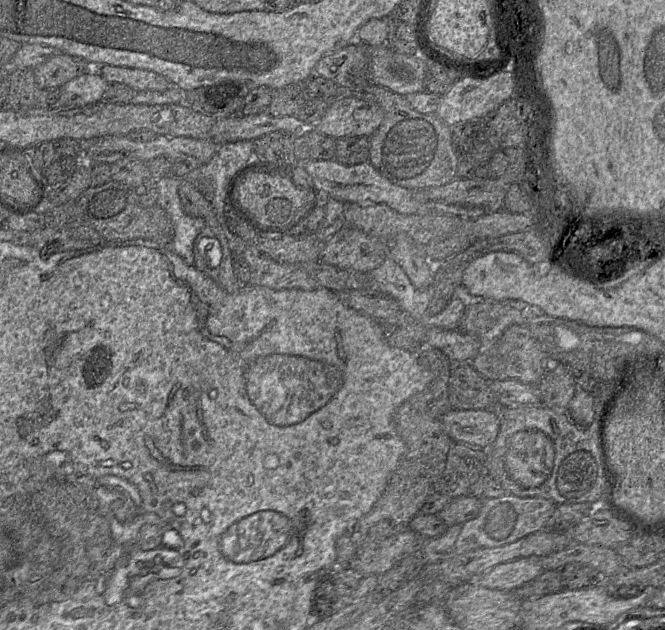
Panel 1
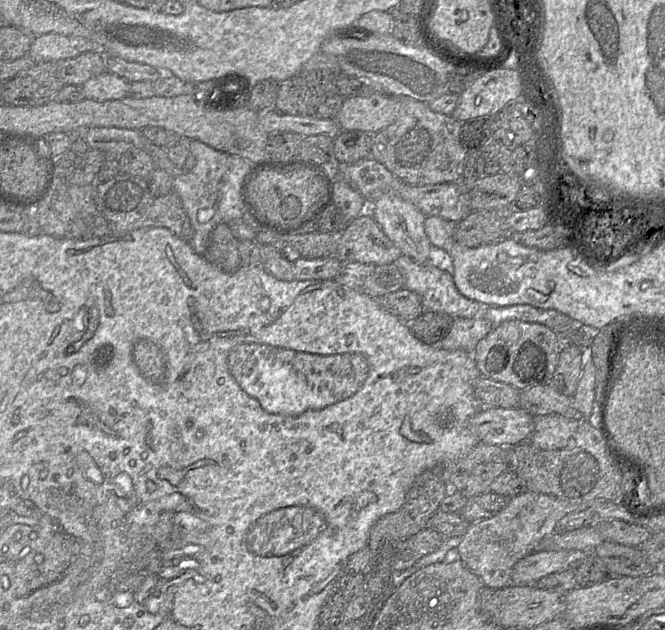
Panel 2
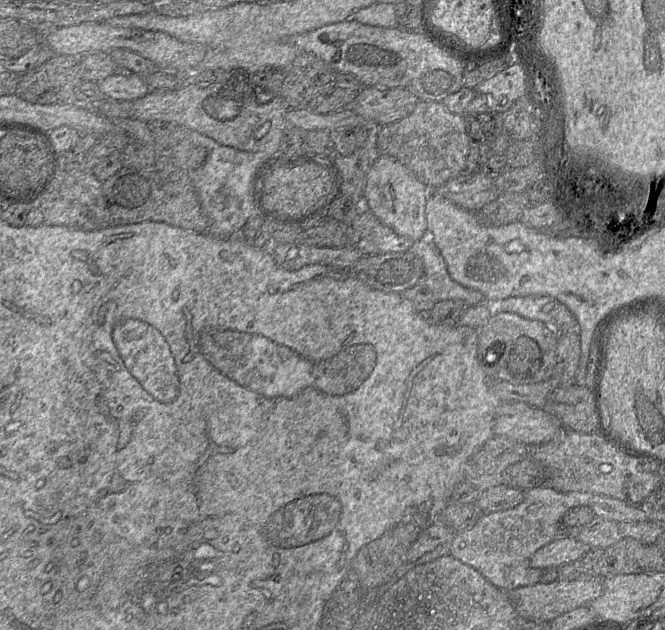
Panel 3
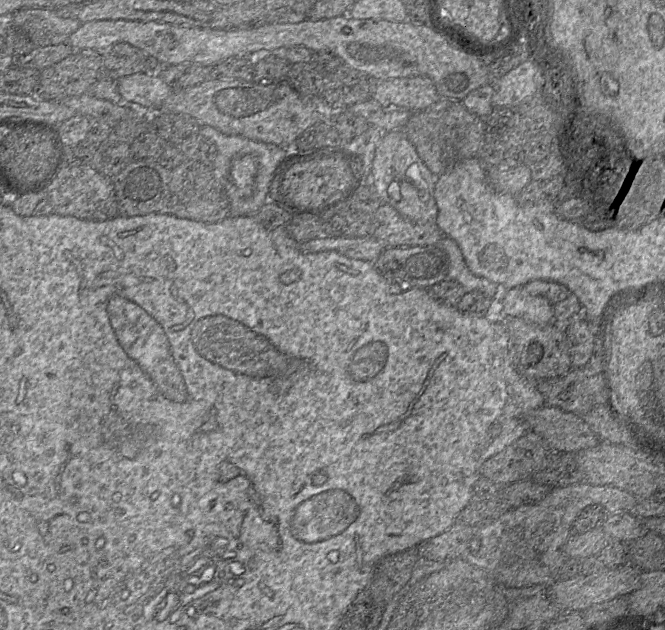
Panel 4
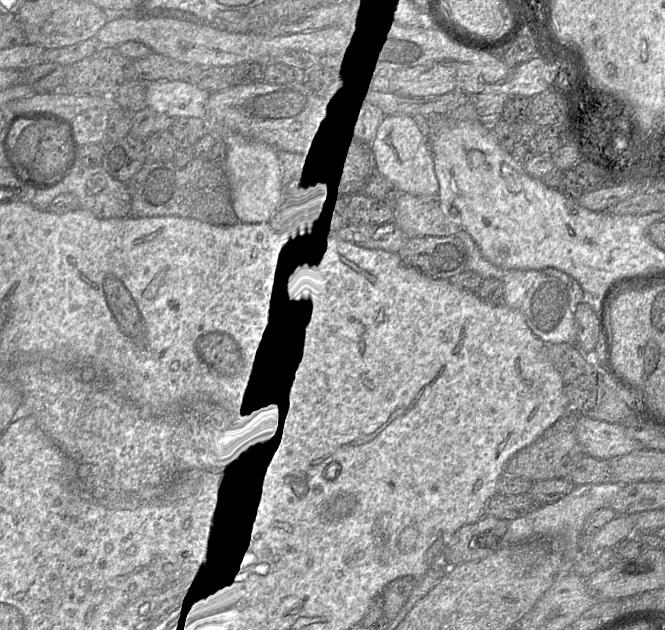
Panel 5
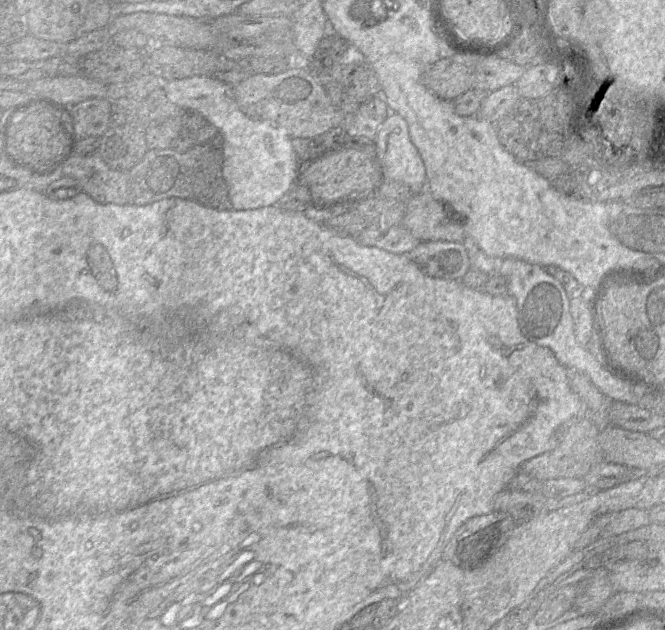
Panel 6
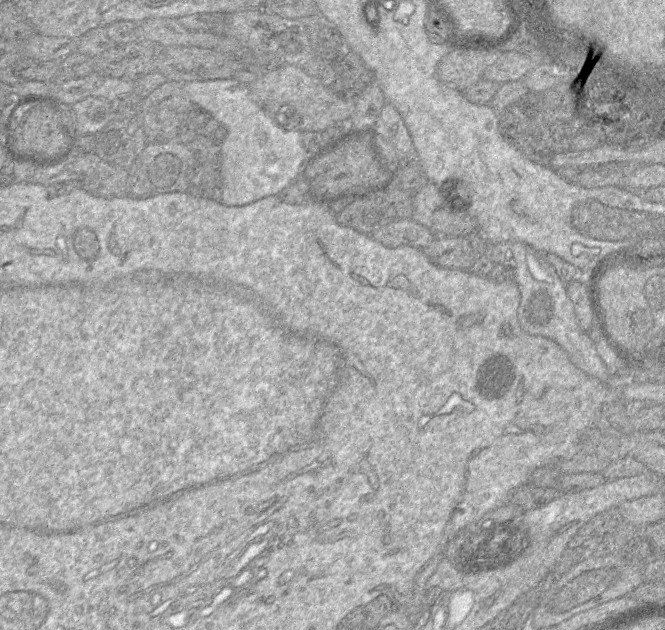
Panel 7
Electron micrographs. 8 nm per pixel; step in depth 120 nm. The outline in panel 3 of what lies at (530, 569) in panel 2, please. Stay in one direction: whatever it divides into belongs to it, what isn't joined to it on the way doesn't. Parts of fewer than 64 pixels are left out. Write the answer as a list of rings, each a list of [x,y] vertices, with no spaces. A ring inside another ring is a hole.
[[[558,537],[535,552],[530,560],[533,568],[559,568],[562,565],[580,560],[587,551],[587,546],[576,539]]]

